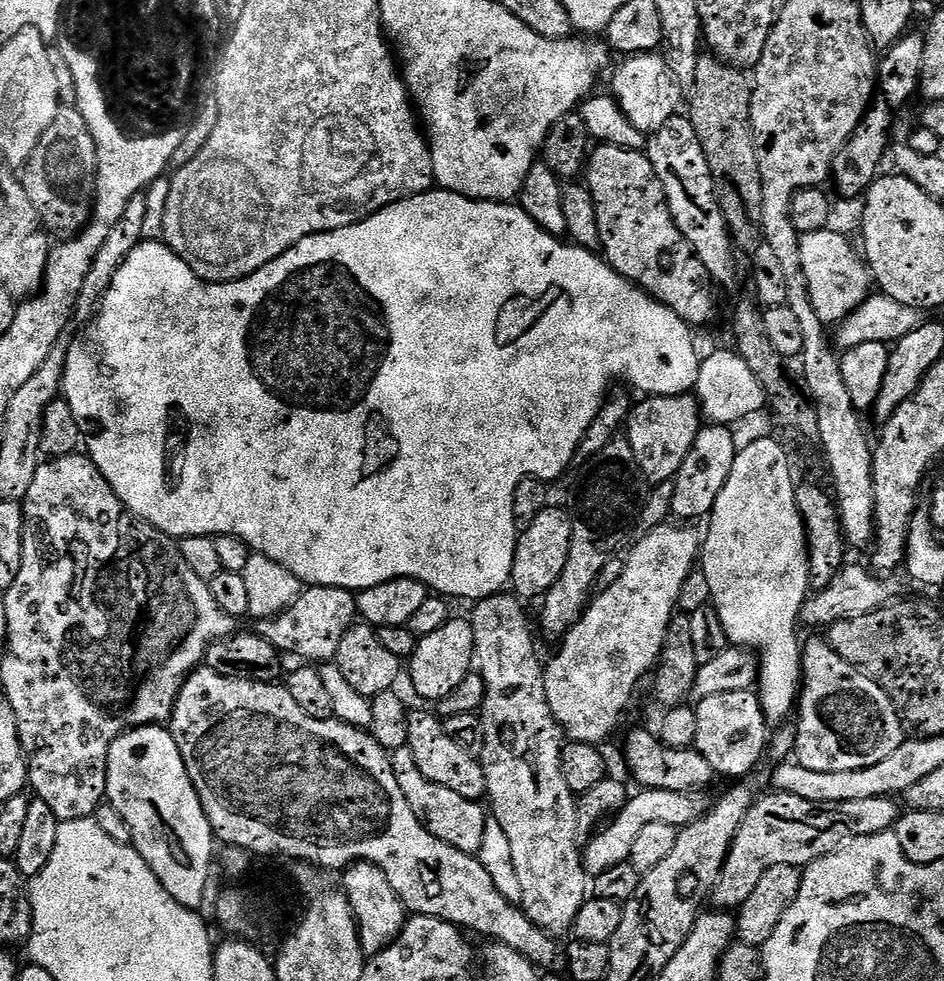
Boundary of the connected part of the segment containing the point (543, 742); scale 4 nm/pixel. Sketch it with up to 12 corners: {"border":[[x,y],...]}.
{"border":[[515,595],[475,601],[491,815],[519,907],[572,932],[590,899],[578,796]]}

